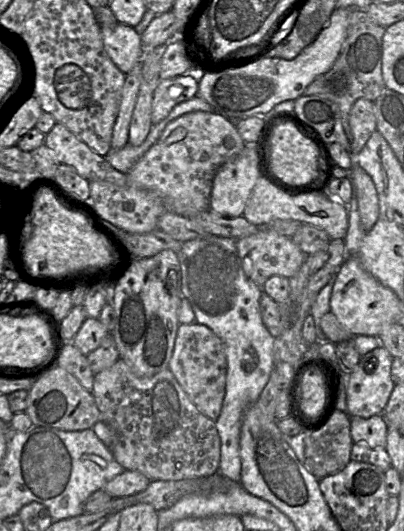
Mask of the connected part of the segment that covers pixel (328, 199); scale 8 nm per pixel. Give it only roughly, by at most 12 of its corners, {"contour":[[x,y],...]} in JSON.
{"contour":[[261,177],[242,216],[300,221],[344,239],[347,205],[326,191],[290,196]]}

